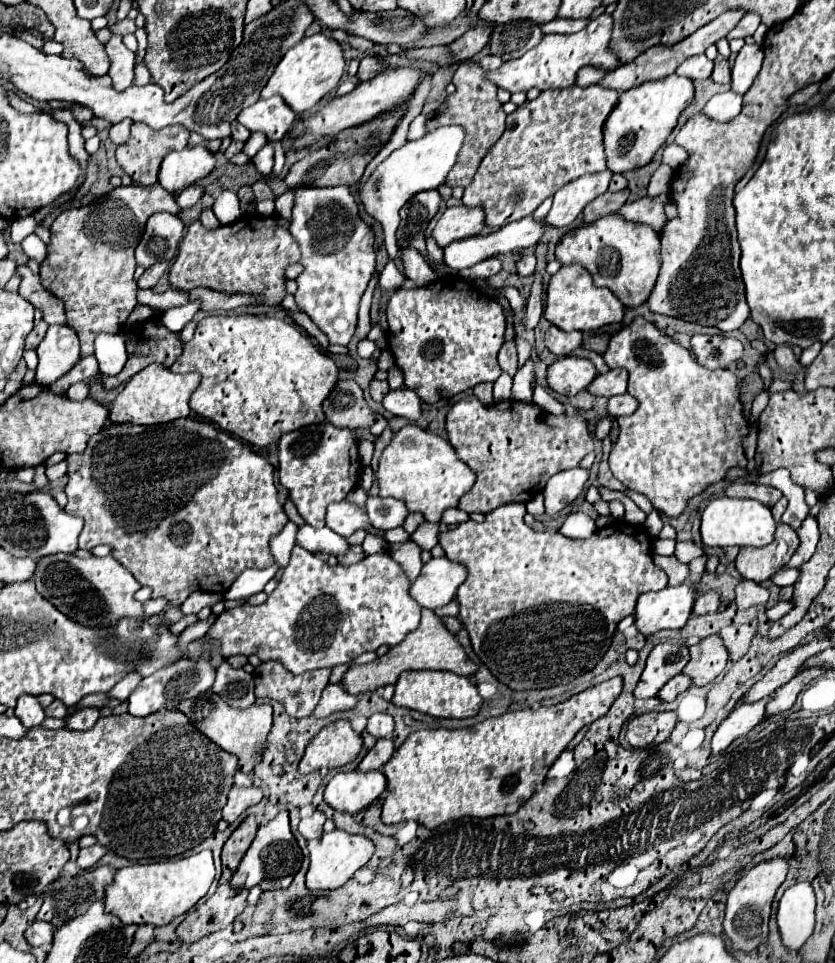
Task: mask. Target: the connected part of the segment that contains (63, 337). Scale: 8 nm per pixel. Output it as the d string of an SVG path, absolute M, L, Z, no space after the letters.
M49 326L47 336L37 346L37 356L37 382L49 386L79 360L79 338L75 330L69 326Z

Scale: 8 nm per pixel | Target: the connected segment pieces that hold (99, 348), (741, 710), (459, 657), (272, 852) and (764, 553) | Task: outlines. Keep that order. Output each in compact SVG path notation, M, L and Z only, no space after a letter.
M99 334L95 340L95 356L99 362L99 370L105 376L117 376L125 362L127 362L127 350L121 334Z
M771 696L761 698L757 702L739 702L735 710L725 718L725 722L717 728L711 748L713 752L723 752L733 740L745 736L749 730L753 730L763 718L765 718L765 706L771 700Z
M423 608L423 618L417 630L413 630L411 634L407 634L407 638L403 638L403 642L399 642L399 646L389 648L389 652L381 658L377 658L371 664L351 664L349 670L345 672L341 684L345 688L345 692L359 696L365 692L373 692L381 686L387 684L395 684L399 680L399 674L405 670L449 670L461 676L473 676L477 672L477 664L473 664L463 646L457 642L457 638L443 626L443 622L433 614L433 610Z
M283 810L279 812L277 818L273 818L269 824L259 826L257 836L253 840L253 844L249 846L247 854L243 856L237 872L231 878L231 886L233 888L253 888L253 886L261 886L263 890L279 890L279 888L287 888L293 880L293 876L299 872L301 868L301 848L293 836L291 842L291 828L289 828L289 812Z
M779 524L777 532L779 536L765 548L741 548L735 566L745 580L757 584L769 580L795 554L799 546L797 532L787 524Z

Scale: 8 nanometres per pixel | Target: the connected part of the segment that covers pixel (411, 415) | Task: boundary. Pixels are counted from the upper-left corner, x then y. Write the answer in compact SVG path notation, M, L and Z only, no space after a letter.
M401 386L397 390L389 390L383 398L383 408L393 416L403 416L407 420L419 420L421 416L421 400L415 392Z

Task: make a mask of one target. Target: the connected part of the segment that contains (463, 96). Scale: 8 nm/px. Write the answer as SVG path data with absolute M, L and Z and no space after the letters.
M467 60L467 62L461 62L459 68L455 70L455 76L453 76L453 84L455 84L455 92L449 94L437 110L429 112L427 114L427 130L435 130L439 126L449 126L449 124L457 124L465 130L465 142L463 142L463 148L459 152L459 158L457 158L457 164L449 170L447 174L447 180L445 184L449 188L455 188L455 186L467 186L485 152L489 150L489 146L501 138L503 130L505 130L505 112L501 108L501 102L497 100L497 86L487 78L485 78L485 70L473 62L473 60Z

